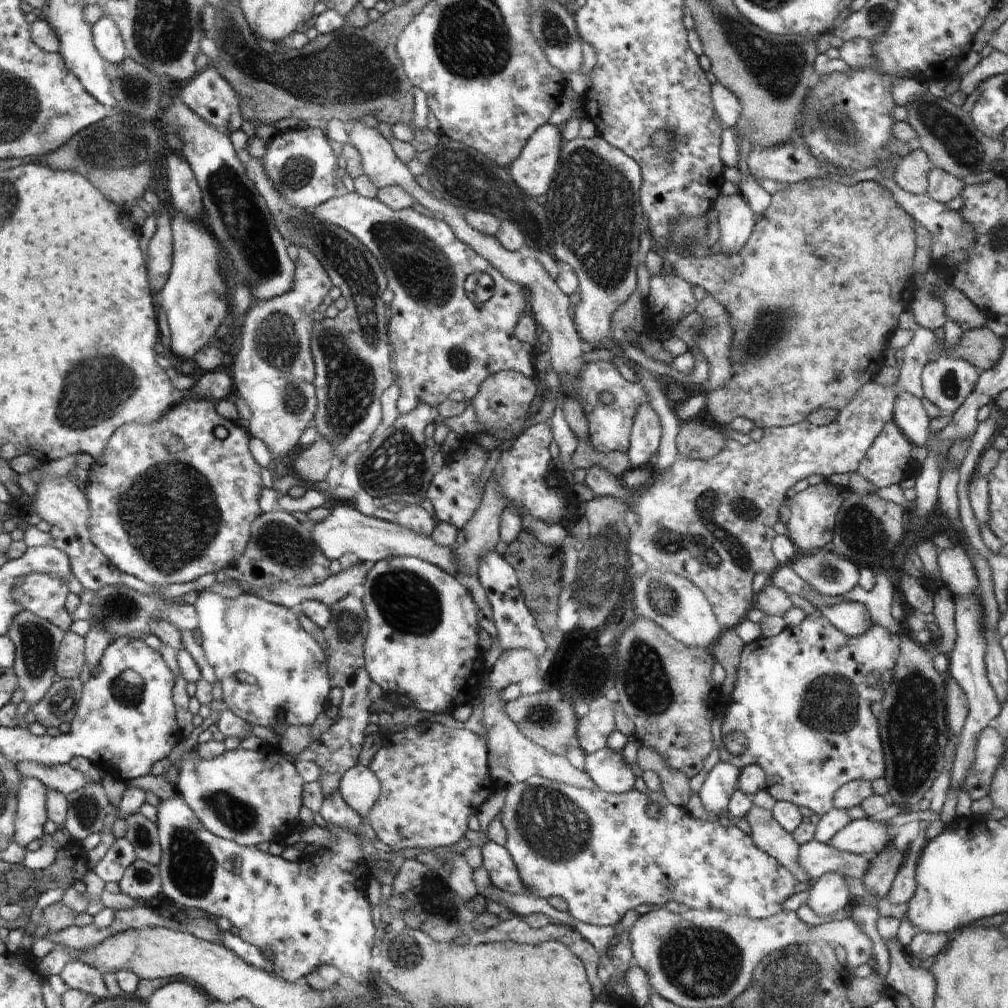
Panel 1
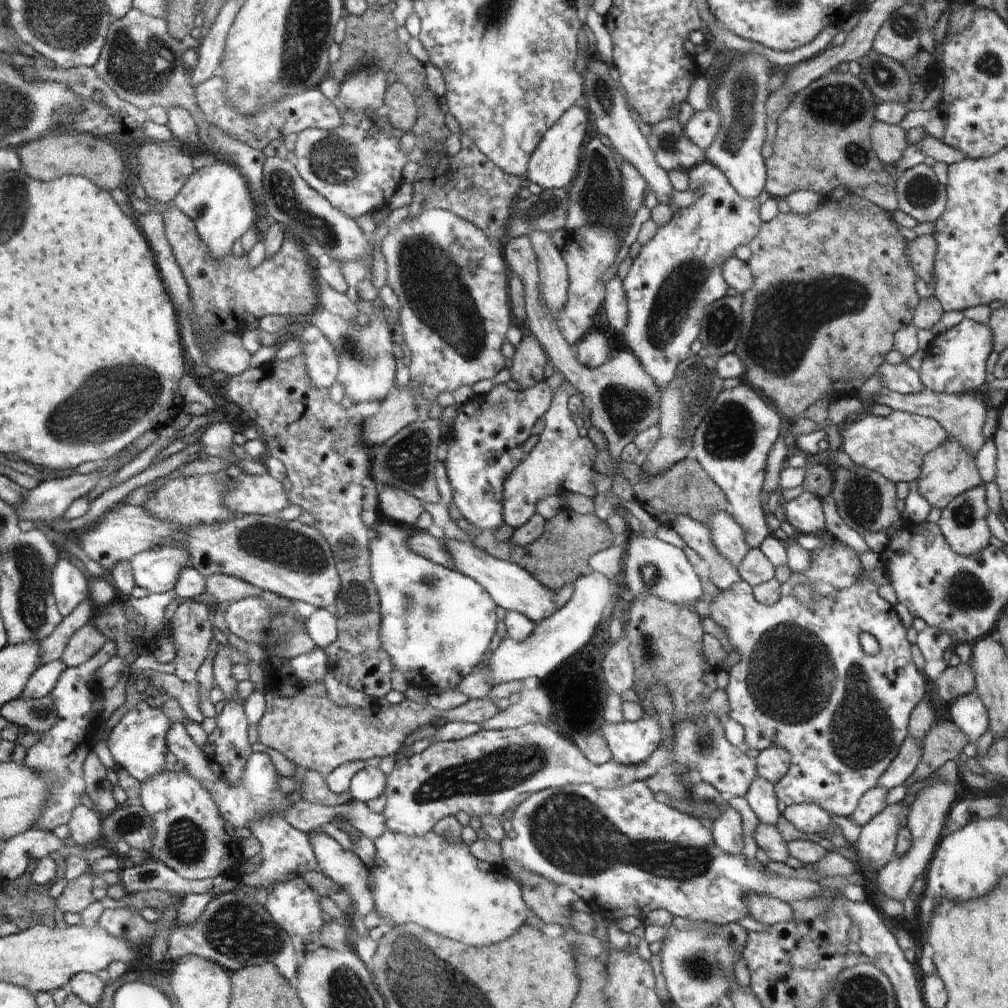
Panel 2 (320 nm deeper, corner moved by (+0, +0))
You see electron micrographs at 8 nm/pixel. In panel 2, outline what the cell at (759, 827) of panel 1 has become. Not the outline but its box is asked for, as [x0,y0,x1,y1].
[745,776,782,825]

